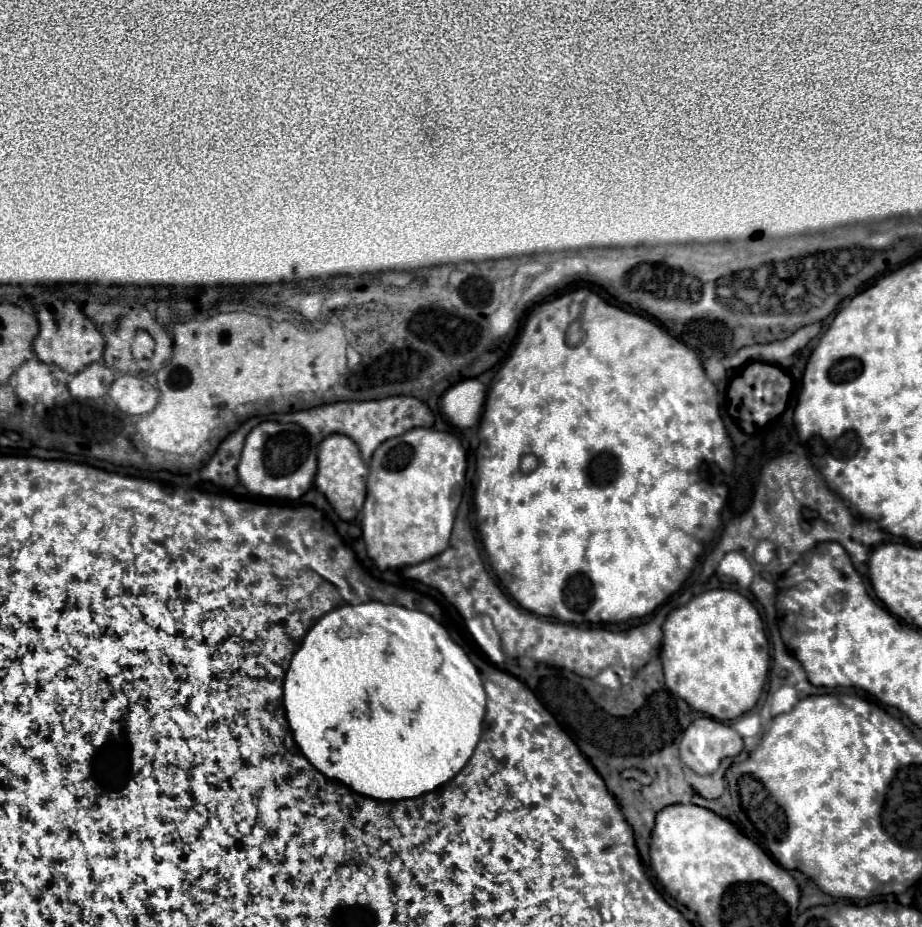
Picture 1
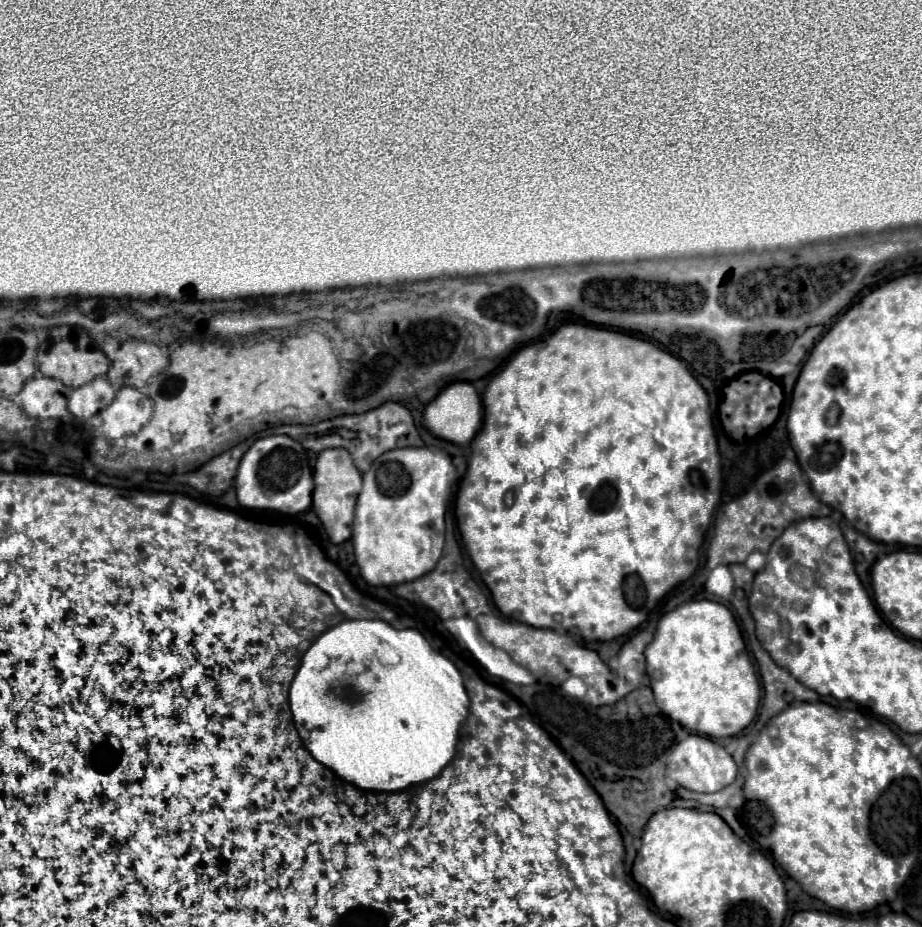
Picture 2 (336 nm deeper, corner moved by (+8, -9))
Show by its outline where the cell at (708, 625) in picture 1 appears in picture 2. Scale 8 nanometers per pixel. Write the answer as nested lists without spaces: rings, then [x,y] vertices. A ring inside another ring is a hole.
[[[693,600],[663,614],[657,622],[651,644],[645,648],[645,658],[647,676],[651,680],[651,690],[659,710],[667,714],[669,719],[679,722],[683,728],[709,738],[725,738],[739,734],[753,722],[759,708],[761,686],[745,650],[739,626],[729,608],[723,604],[711,600]]]

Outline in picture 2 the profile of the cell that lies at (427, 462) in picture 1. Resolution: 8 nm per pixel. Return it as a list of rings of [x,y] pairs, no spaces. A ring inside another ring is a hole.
[[[435,448],[389,450],[379,456],[363,474],[363,488],[357,498],[353,520],[353,548],[361,576],[369,586],[395,586],[411,582],[437,566],[445,544],[445,510],[453,484],[453,474],[455,468],[449,454]]]

